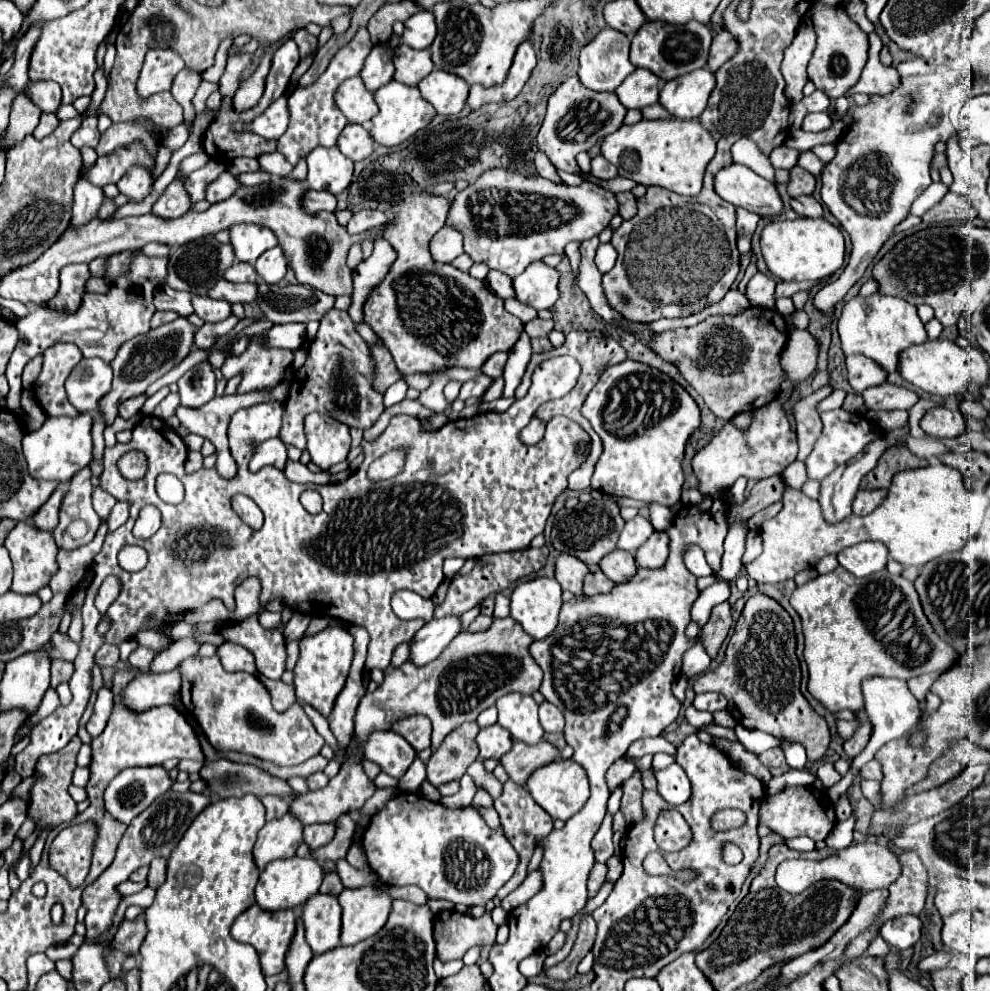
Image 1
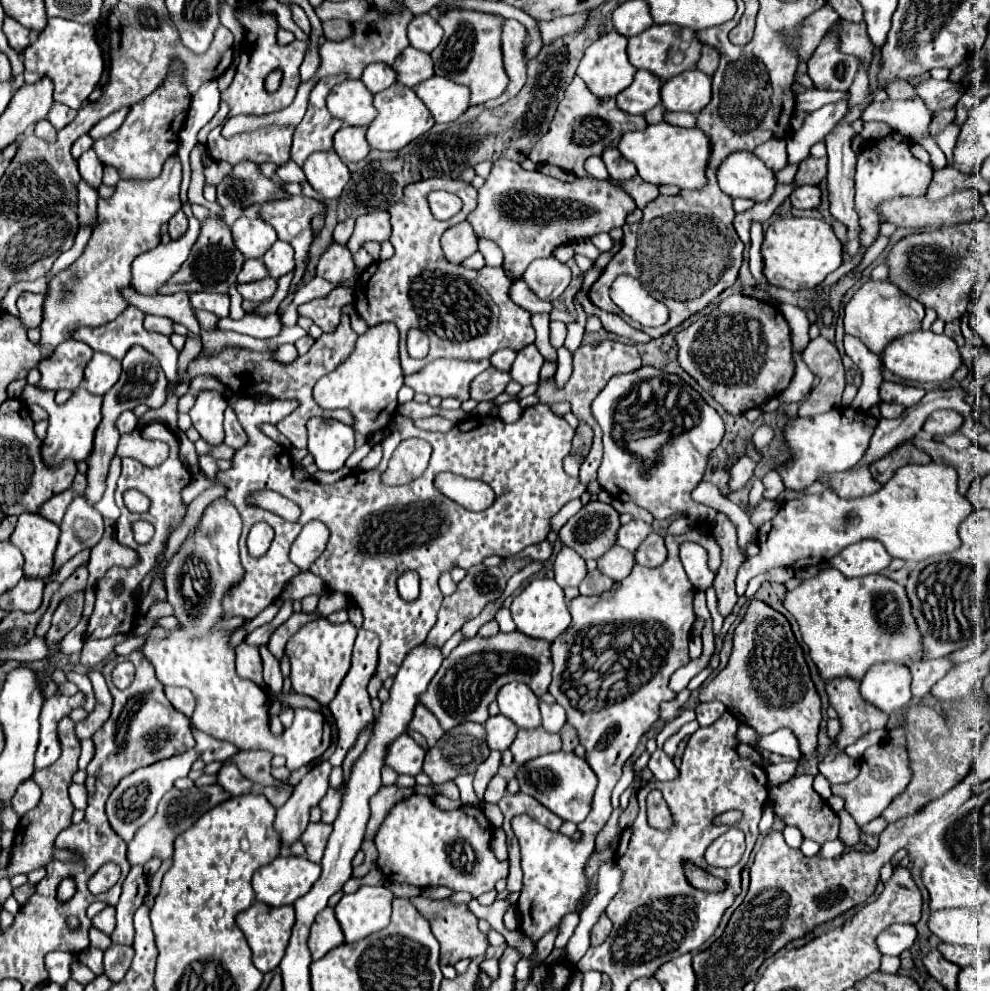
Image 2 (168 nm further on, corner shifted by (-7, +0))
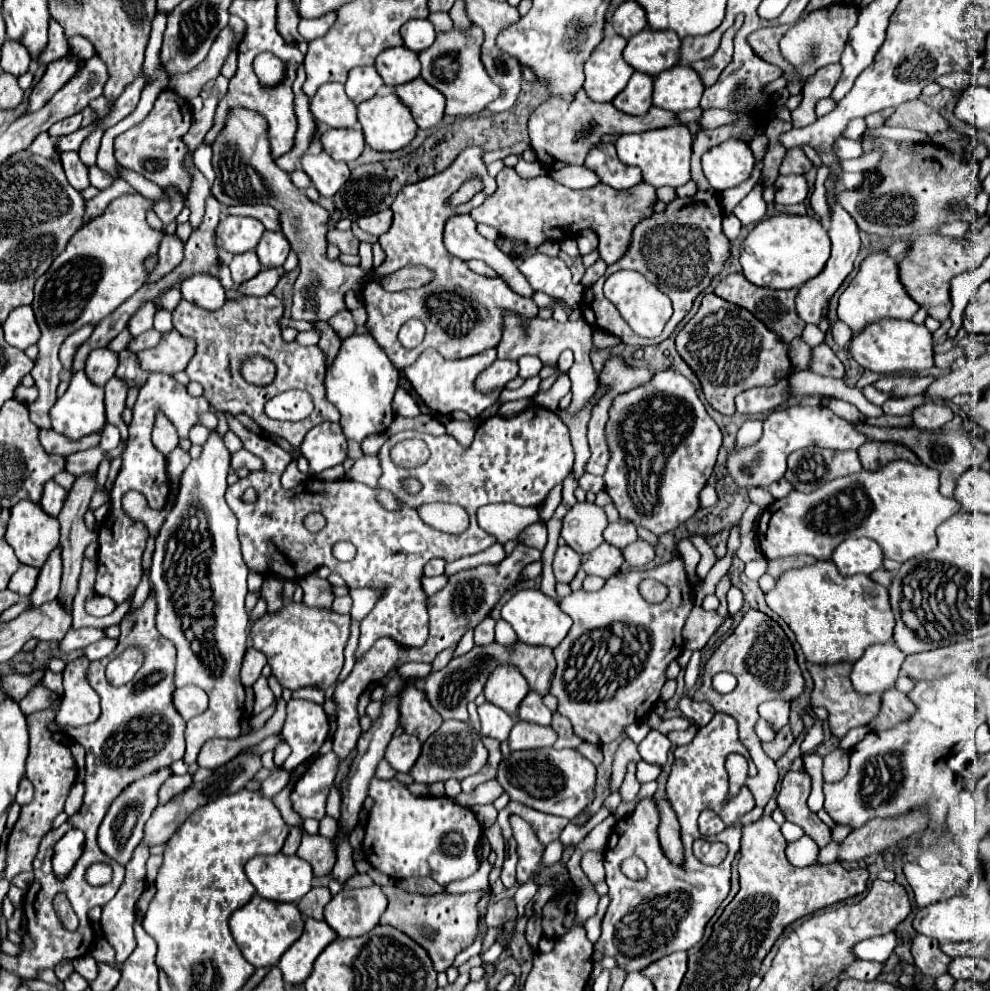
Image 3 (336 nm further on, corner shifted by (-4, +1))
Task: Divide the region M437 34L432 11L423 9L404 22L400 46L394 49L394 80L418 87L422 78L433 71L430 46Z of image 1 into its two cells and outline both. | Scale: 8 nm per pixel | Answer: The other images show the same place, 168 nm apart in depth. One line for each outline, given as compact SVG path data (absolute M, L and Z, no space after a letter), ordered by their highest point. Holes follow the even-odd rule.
M423 9L410 16L404 22L404 32L400 43L415 49L430 49L437 34L437 27L432 11Z
M402 43L398 48L394 49L393 64L394 80L411 87L418 87L420 80L427 77L435 68L430 49L419 50Z

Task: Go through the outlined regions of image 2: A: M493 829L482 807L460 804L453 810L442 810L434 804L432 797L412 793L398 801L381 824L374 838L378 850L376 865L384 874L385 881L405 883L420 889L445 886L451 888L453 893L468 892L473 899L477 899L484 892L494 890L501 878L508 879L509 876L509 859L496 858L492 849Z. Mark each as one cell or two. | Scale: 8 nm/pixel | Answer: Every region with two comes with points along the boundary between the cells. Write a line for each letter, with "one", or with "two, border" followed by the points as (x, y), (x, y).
A: one

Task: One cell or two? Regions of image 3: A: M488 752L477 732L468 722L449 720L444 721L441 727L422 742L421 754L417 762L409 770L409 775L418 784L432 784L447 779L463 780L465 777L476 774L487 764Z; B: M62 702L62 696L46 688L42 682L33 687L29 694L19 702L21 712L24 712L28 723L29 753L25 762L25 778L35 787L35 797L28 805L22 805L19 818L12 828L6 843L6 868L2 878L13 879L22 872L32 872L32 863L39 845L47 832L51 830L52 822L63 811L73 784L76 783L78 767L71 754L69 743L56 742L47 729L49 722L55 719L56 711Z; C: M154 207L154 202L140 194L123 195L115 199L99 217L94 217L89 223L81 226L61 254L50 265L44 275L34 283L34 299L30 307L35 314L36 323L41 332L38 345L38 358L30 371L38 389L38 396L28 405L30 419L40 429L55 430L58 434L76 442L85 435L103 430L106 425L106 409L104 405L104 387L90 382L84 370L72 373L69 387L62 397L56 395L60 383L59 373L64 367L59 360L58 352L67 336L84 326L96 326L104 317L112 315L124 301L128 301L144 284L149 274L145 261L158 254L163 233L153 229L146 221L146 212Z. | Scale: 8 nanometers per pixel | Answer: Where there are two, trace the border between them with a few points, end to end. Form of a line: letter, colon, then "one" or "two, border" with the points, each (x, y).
A: one
B: two, border (55, 712), (50, 708), (44, 708), (38, 711), (35, 710), (26, 716)
C: two, border (58, 397), (49, 412), (49, 422), (52, 429)

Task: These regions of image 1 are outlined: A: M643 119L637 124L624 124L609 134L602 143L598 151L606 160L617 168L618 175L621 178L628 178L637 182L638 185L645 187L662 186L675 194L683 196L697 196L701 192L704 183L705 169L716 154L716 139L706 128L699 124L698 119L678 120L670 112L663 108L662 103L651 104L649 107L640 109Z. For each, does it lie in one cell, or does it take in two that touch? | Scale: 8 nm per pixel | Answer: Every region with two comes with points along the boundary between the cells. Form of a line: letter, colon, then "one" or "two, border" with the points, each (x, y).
A: two, border (673, 118), (658, 119), (643, 119)

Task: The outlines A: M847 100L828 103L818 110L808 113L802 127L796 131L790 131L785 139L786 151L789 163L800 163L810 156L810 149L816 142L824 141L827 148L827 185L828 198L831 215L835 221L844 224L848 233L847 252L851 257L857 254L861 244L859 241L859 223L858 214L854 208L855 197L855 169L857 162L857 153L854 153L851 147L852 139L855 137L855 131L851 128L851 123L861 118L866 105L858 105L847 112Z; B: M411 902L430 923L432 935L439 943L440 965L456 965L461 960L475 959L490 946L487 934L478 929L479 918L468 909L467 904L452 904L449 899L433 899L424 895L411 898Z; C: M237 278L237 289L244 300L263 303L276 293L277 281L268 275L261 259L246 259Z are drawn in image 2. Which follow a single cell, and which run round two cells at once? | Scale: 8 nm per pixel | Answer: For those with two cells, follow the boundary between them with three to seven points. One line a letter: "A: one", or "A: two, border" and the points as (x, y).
A: two, border (847, 112), (823, 138), (824, 140)
B: one
C: two, border (269, 275), (265, 275), (256, 281), (237, 283)

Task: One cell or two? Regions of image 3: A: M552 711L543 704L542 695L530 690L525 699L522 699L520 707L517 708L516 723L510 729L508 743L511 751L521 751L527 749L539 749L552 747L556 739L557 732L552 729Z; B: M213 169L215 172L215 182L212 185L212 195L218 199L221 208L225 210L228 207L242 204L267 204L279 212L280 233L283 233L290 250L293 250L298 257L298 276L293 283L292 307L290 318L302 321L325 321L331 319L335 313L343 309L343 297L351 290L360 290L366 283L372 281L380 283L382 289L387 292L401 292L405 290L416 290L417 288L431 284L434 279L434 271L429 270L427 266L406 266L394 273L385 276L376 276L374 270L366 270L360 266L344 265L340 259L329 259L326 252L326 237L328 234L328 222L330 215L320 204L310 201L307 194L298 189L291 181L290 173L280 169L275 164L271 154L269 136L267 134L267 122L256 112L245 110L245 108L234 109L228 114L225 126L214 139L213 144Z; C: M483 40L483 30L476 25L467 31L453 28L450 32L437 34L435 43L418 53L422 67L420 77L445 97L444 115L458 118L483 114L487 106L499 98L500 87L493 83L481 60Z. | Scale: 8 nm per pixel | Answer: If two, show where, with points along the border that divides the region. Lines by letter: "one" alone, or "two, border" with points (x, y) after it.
A: two, border (516, 719), (533, 722), (549, 726)
B: one
C: one

